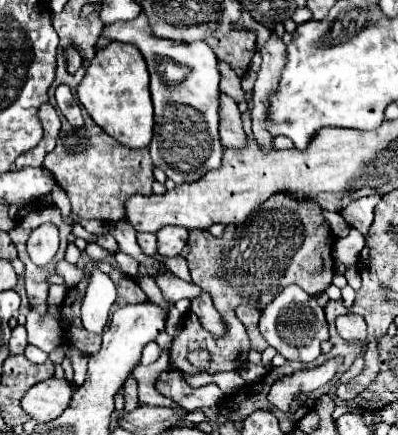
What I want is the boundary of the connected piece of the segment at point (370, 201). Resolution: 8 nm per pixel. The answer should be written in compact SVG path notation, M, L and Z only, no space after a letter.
M375 193L355 199L340 214L350 228L359 228L366 235L374 219L374 208L381 201L381 197L381 193Z

